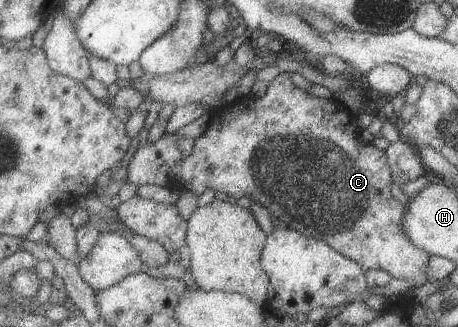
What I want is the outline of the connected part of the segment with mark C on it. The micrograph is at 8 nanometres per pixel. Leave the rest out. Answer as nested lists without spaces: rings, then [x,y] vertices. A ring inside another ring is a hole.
[[[286,71],[280,73],[267,83],[268,88],[264,97],[252,98],[251,96],[240,95],[231,104],[228,102],[226,104],[224,103],[210,114],[211,118],[207,129],[194,140],[193,150],[188,155],[183,154],[177,144],[177,141],[181,138],[180,134],[177,134],[177,132],[164,133],[156,142],[148,140],[140,141],[136,152],[133,154],[133,157],[130,158],[130,162],[127,166],[127,173],[125,176],[128,181],[138,187],[143,184],[164,186],[162,184],[162,178],[164,178],[164,174],[168,172],[168,178],[172,178],[172,180],[176,180],[176,182],[178,182],[178,178],[182,178],[182,180],[190,186],[190,190],[199,195],[202,194],[206,188],[210,188],[210,190],[214,190],[215,192],[224,192],[224,194],[228,194],[234,201],[242,198],[242,196],[246,196],[253,202],[266,206],[266,208],[272,212],[272,216],[277,216],[283,225],[310,238],[324,240],[324,242],[327,242],[334,248],[334,250],[340,252],[340,254],[355,260],[365,271],[368,269],[382,269],[389,272],[393,278],[406,280],[414,286],[432,282],[432,280],[428,278],[428,265],[431,254],[428,254],[425,250],[416,248],[416,246],[410,242],[410,239],[404,236],[404,232],[402,232],[402,218],[404,218],[406,206],[398,201],[397,194],[395,193],[396,189],[392,189],[395,187],[391,175],[391,168],[387,161],[386,151],[375,148],[371,143],[364,144],[364,142],[361,141],[361,138],[359,137],[360,128],[357,123],[357,117],[354,117],[353,114],[347,108],[343,107],[336,98],[322,98],[300,89],[294,85],[290,75]]]

